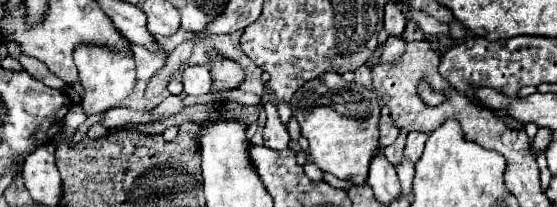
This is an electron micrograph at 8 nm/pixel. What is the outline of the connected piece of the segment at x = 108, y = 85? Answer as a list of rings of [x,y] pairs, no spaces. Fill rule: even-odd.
[[[79,46],[73,54],[75,64],[79,68],[79,82],[83,86],[81,108],[87,116],[103,114],[109,108],[123,106],[135,88],[135,62],[133,54],[113,52],[101,46]]]

